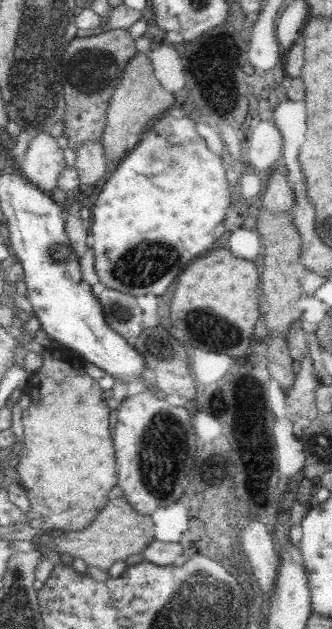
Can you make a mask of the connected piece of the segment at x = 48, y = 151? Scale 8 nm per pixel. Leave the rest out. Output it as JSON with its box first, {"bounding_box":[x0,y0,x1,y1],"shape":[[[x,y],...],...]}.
{"bounding_box":[19,132,66,196],"shape":[[[40,132],[33,138],[21,158],[19,171],[25,179],[52,196],[58,177],[66,167],[64,152],[49,132]]]}

